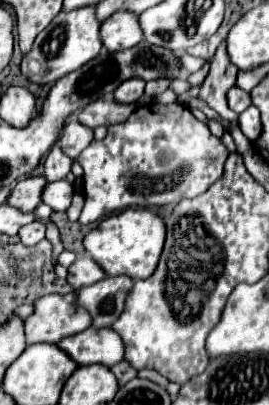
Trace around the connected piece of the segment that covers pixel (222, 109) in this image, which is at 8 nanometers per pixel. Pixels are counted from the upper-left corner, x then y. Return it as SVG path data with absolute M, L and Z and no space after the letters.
M226 41L220 43L214 61L210 65L210 73L200 87L200 97L226 121L238 123L238 115L226 105L226 93L236 85L236 69L230 65L230 57L226 57Z

